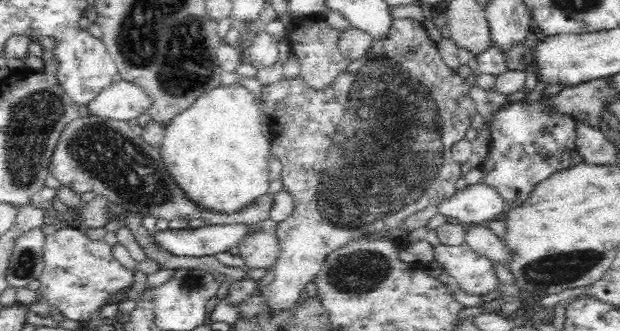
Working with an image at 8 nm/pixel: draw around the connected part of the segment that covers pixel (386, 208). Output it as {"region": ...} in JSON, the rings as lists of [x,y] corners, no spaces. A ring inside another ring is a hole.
{"region":[[[399,18],[393,21],[393,27],[385,39],[373,41],[365,59],[352,61],[346,71],[323,91],[311,89],[300,75],[296,78],[283,76],[273,85],[262,86],[261,99],[258,100],[261,107],[260,119],[269,124],[273,137],[270,143],[270,152],[282,163],[282,175],[279,180],[282,182],[282,189],[286,189],[293,195],[295,204],[295,211],[291,217],[276,225],[276,238],[280,247],[279,257],[269,273],[256,281],[257,289],[259,289],[259,294],[263,296],[268,311],[285,312],[294,308],[301,299],[299,297],[301,291],[303,292],[305,285],[319,273],[325,258],[332,251],[347,245],[348,241],[366,238],[374,232],[395,229],[410,215],[430,205],[437,206],[456,192],[455,182],[461,177],[461,164],[457,164],[452,157],[452,145],[465,139],[465,131],[471,127],[471,117],[478,112],[476,103],[470,96],[470,89],[473,84],[473,81],[461,77],[457,69],[451,69],[445,65],[436,42],[430,39],[423,23],[412,18]]]}

